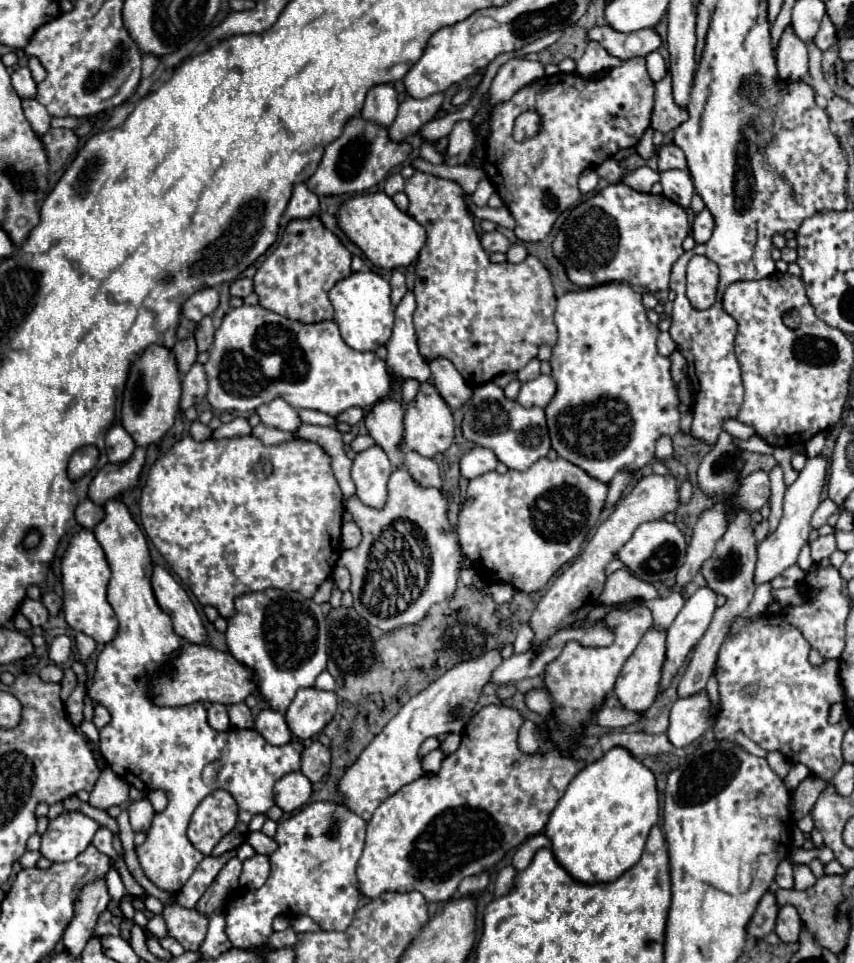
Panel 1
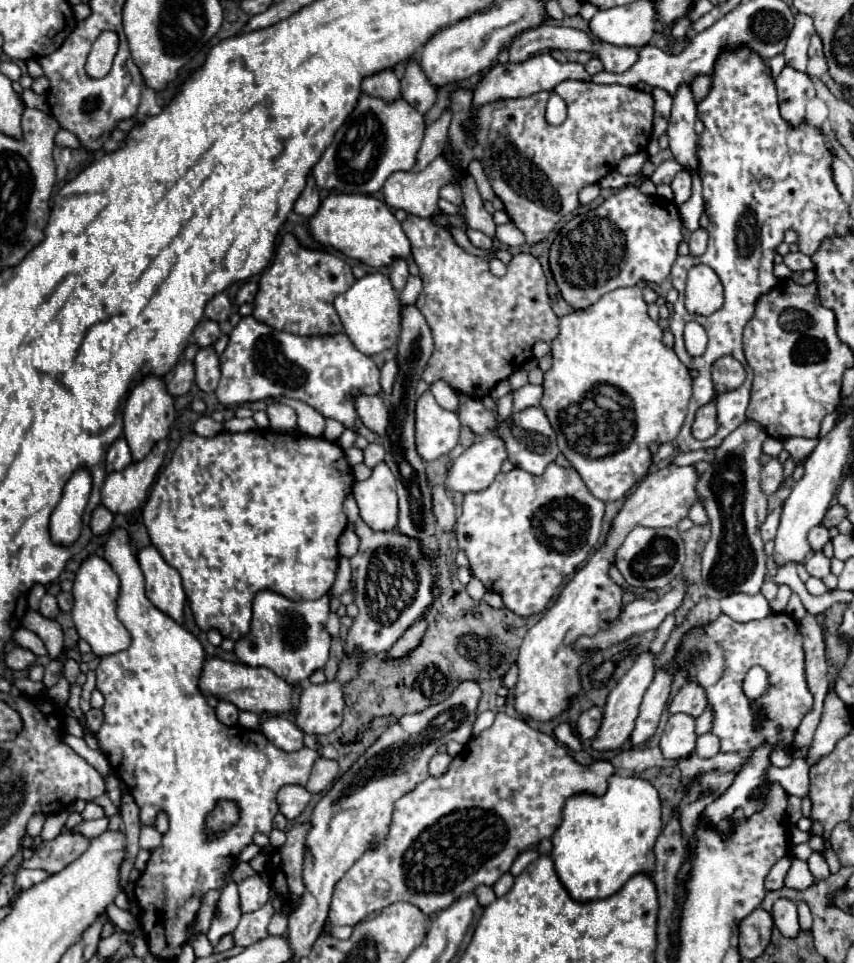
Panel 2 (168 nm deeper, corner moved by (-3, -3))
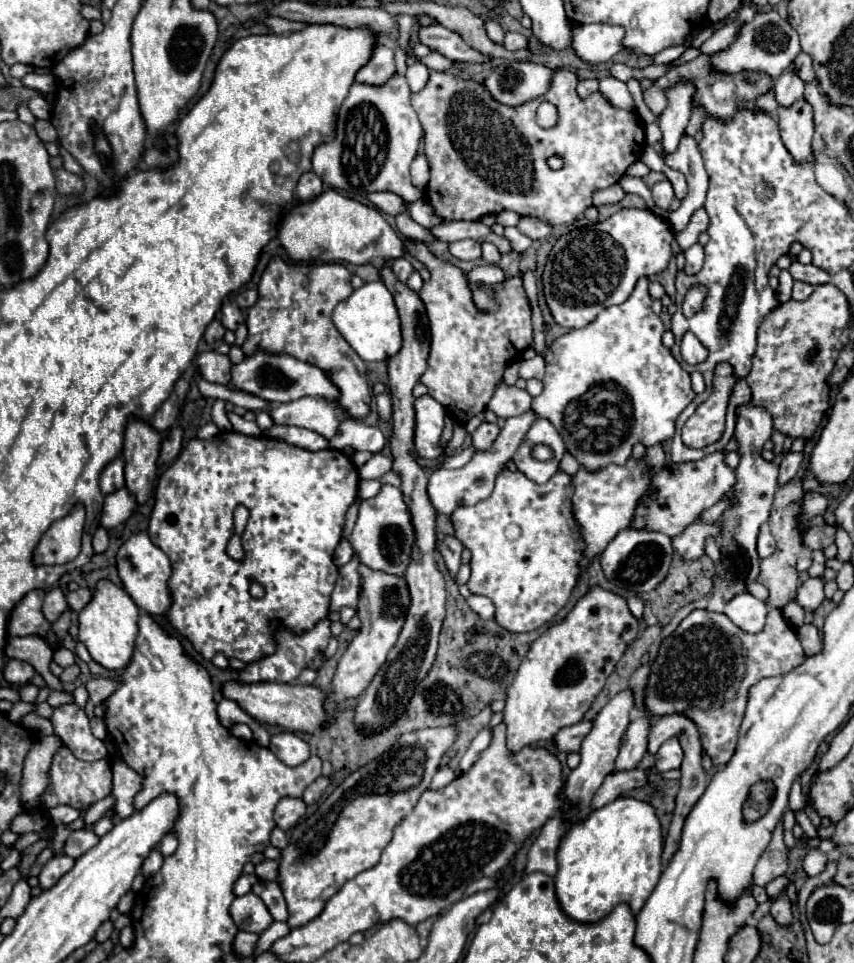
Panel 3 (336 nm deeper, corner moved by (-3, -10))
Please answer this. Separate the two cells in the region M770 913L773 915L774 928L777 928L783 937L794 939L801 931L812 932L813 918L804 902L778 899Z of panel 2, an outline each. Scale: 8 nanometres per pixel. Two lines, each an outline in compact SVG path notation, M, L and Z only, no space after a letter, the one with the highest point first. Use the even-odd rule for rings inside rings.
M778 899L770 911L773 915L774 928L777 928L783 937L794 939L801 932L798 922L796 902L789 899Z
M796 902L798 909L798 922L800 930L805 933L812 932L813 918L810 909L804 902Z

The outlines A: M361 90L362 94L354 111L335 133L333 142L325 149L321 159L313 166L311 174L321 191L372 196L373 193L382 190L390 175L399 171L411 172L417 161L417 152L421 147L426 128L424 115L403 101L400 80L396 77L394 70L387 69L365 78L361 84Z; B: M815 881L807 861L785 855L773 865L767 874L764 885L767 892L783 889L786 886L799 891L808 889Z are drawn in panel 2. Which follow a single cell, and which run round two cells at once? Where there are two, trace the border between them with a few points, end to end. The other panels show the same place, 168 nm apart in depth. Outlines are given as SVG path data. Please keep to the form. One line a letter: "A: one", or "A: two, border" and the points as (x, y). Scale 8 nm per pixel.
A: two, border (362, 94), (374, 96), (388, 103), (401, 98)
B: two, border (792, 858), (791, 864), (784, 876), (784, 883), (786, 885)

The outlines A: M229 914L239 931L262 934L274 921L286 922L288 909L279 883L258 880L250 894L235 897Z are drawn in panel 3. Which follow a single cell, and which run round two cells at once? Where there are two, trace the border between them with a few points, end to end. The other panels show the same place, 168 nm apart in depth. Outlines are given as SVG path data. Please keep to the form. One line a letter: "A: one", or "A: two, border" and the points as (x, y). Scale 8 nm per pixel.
A: two, border (252, 890), (263, 902), (273, 921)

